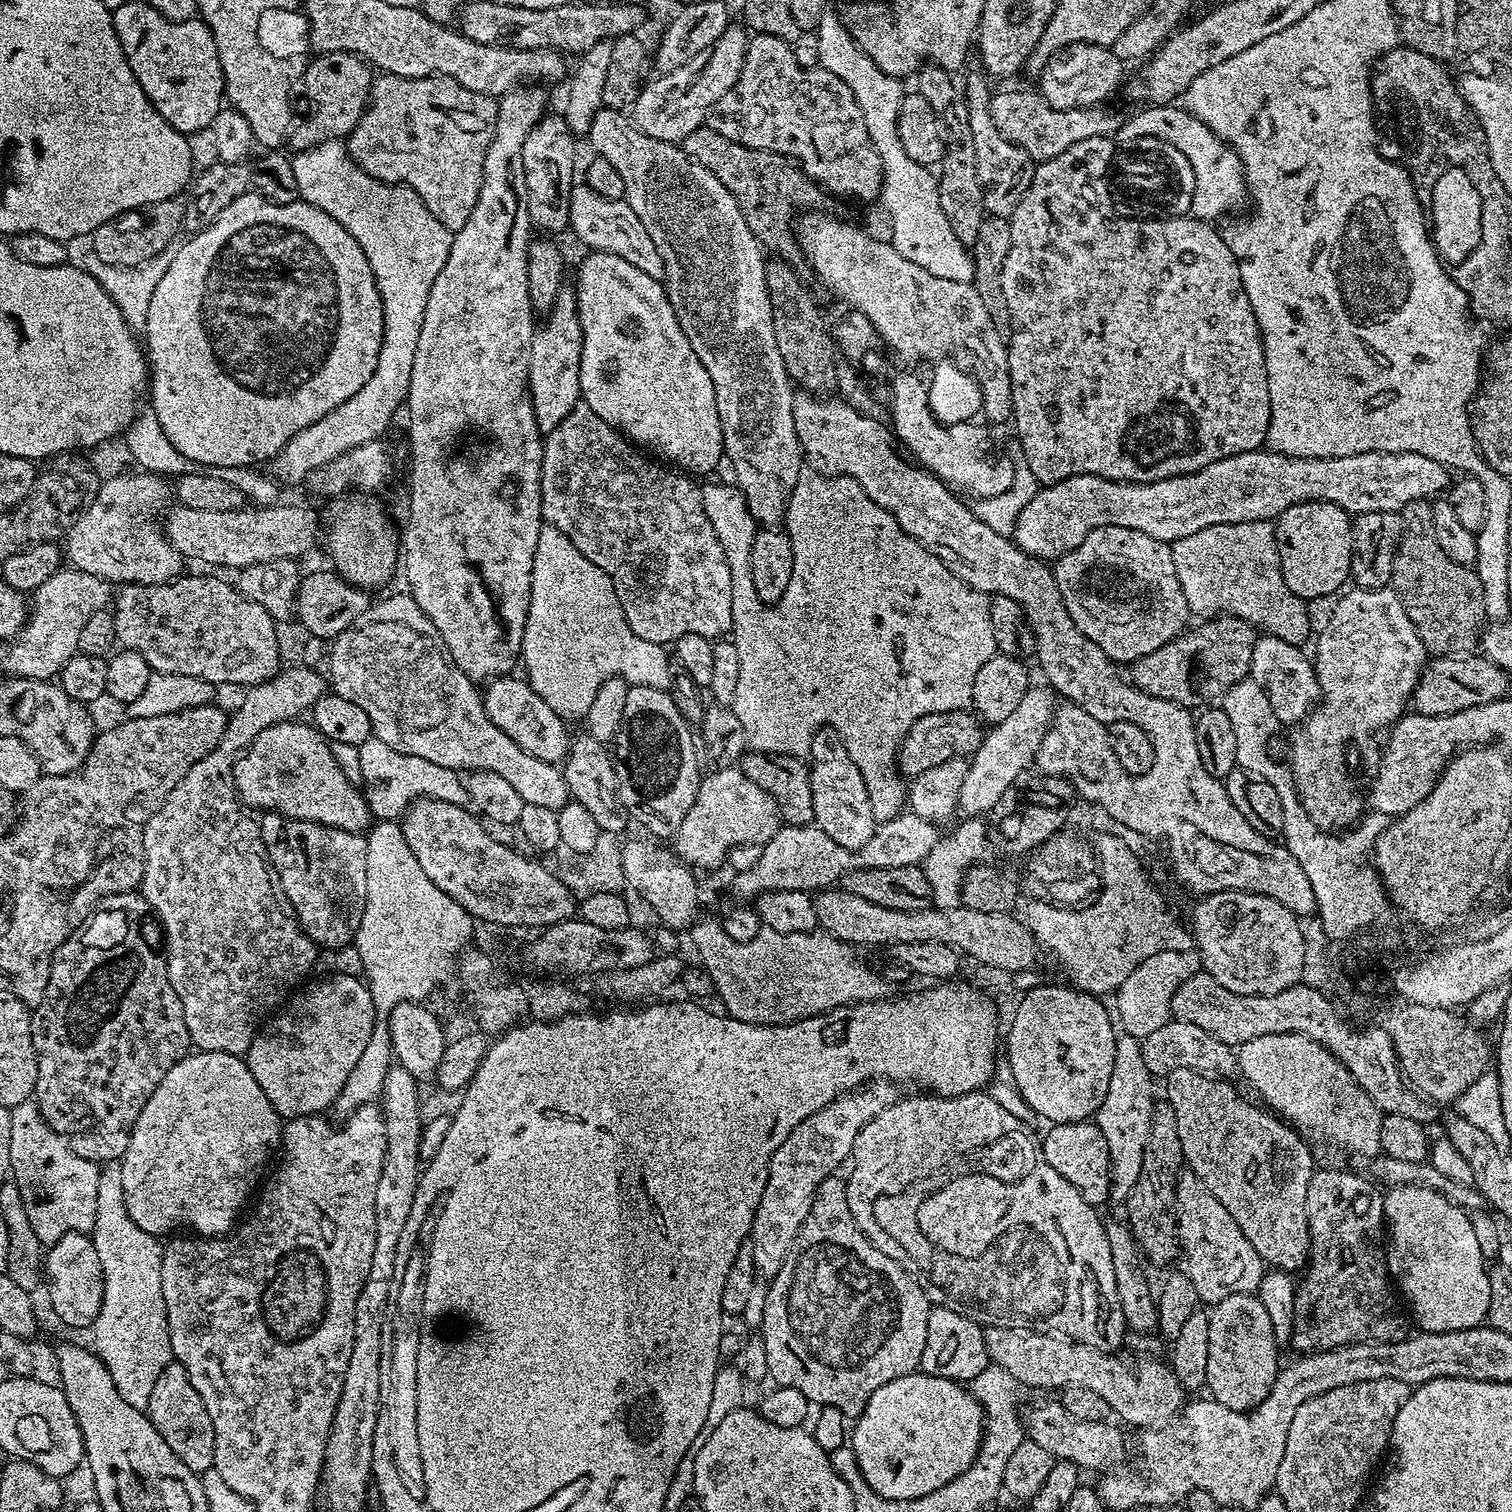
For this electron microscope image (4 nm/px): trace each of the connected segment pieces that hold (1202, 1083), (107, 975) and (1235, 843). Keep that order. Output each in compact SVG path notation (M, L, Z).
M1174 1070L1166 1078L1166 1084L1166 1099L1178 1122L1178 1138L1182 1142L1187 1171L1193 1172L1202 1186L1206 1186L1206 1190L1210 1190L1210 1194L1230 1210L1230 1218L1238 1222L1238 1230L1242 1230L1250 1246L1258 1250L1265 1265L1289 1274L1299 1273L1307 1265L1312 1251L1306 1194L1310 1190L1314 1165L1312 1152L1303 1140L1305 1137L1276 1112L1259 1103L1243 1100L1228 1085L1231 1083L1223 1079L1203 1076L1194 1070Z
M139 891L119 892L101 900L88 919L74 930L74 934L70 934L70 938L66 938L66 942L58 946L50 966L50 982L46 982L46 994L32 1012L32 1037L38 1058L38 1082L34 1103L40 1107L42 1118L50 1126L50 1130L58 1133L70 1146L70 1150L74 1150L74 1154L82 1154L82 1158L97 1162L119 1161L126 1146L130 1146L130 1134L138 1122L138 1114L142 1114L142 1106L150 1102L150 1094L158 1090L158 1082L162 1082L168 1071L189 1055L193 1047L190 1034L186 1030L186 1018L182 1014L182 1002L178 994L174 994L174 986L170 986L168 957L162 947L162 929L152 907Z
M1123 679L1120 682L1116 683L1116 689L1118 689L1119 693L1132 694L1132 712L1140 712L1140 728L1142 730L1146 730L1146 734L1148 735L1148 737L1150 738L1150 742L1154 746L1154 766L1150 766L1150 770L1146 774L1142 774L1141 776L1132 776L1126 770L1122 770L1122 766L1118 762L1118 758L1116 757L1116 755L1114 754L1114 750L1112 749L1112 740L1108 736L1108 725L1103 724L1102 722L1098 722L1097 719L1092 718L1089 714L1086 714L1086 710L1082 708L1077 708L1075 704L1064 702L1061 703L1059 707L1057 707L1056 712L1054 713L1054 715L1052 715L1052 725L1048 727L1048 733L1046 734L1046 738L1042 738L1042 746L1038 746L1038 750L1036 751L1034 768L1037 768L1037 773L1043 774L1045 776L1059 776L1063 779L1069 780L1069 782L1071 782L1072 784L1072 787L1076 790L1077 797L1079 797L1081 801L1088 801L1090 803L1097 804L1098 807L1105 809L1107 813L1111 815L1111 817L1117 820L1121 829L1129 828L1130 831L1137 832L1137 834L1140 836L1149 836L1149 838L1152 840L1164 839L1164 844L1166 847L1168 847L1168 856L1170 859L1172 859L1172 868L1174 871L1176 871L1177 878L1180 879L1181 882L1184 883L1190 891L1202 892L1198 894L1213 894L1228 891L1252 892L1254 895L1265 895L1266 898L1272 898L1273 900L1280 902L1283 906L1288 907L1289 910L1291 910L1293 914L1295 914L1299 918L1305 918L1305 916L1308 916L1310 914L1313 915L1313 913L1316 912L1316 899L1314 898L1314 890L1310 886L1310 878L1306 878L1306 870L1302 870L1302 866L1298 866L1298 858L1294 858L1294 854L1290 854L1290 850L1284 847L1283 843L1277 842L1271 836L1263 836L1262 834L1258 834L1258 830L1254 830L1254 826L1250 826L1250 822L1246 822L1246 818L1242 818L1242 814L1238 810L1238 806L1234 806L1234 802L1230 802L1230 794L1224 788L1224 781L1219 780L1218 778L1214 778L1207 772L1206 766L1202 766L1202 757L1200 757L1200 755L1198 754L1198 742L1194 742L1194 726L1196 725L1196 721L1194 719L1193 713L1189 711L1189 709L1183 708L1183 706L1181 706L1180 704L1170 702L1166 698L1154 698L1150 694L1146 694L1142 690L1138 690L1127 679Z

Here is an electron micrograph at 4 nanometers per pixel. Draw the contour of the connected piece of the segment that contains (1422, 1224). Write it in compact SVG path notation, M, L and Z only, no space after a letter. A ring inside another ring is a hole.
M1418 1185L1388 1188L1384 1197L1384 1219L1390 1237L1388 1274L1395 1287L1408 1299L1412 1316L1422 1332L1453 1332L1478 1328L1485 1323L1493 1277L1488 1276L1486 1261L1478 1250L1477 1235L1471 1225L1471 1215L1465 1209L1451 1204L1442 1194Z

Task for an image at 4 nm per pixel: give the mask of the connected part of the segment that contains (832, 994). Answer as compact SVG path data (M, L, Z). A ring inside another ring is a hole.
M697 919L690 929L692 944L700 955L706 971L712 975L712 984L724 1003L723 1011L747 1024L791 1024L793 1020L805 1020L807 1016L821 1016L835 1008L848 1004L861 1004L871 1000L883 1000L889 995L884 980L872 968L856 962L851 947L834 939L823 930L811 932L779 932L761 927L750 942L738 942L724 933L719 919Z

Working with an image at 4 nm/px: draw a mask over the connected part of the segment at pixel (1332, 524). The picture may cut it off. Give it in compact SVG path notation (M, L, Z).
M1321 500L1290 506L1290 510L1275 521L1274 547L1278 550L1282 578L1300 600L1313 602L1323 596L1335 597L1345 587L1343 584L1349 583L1352 575L1352 522L1353 517L1346 510Z

